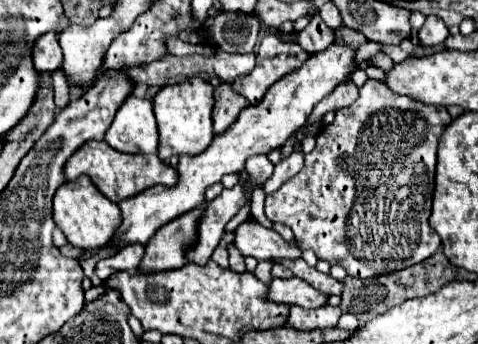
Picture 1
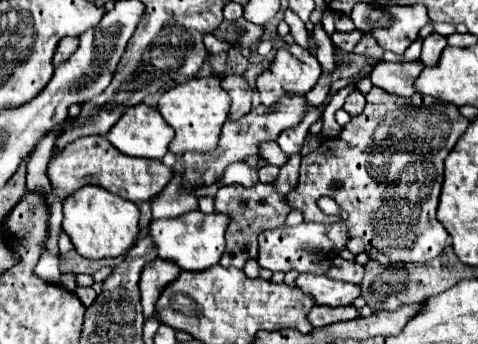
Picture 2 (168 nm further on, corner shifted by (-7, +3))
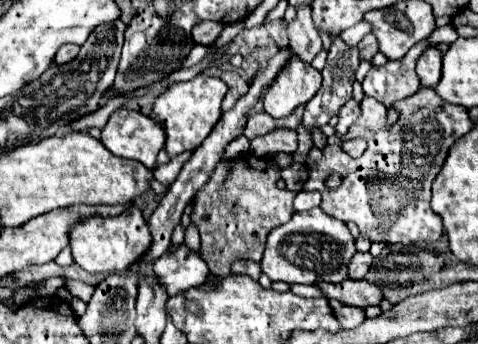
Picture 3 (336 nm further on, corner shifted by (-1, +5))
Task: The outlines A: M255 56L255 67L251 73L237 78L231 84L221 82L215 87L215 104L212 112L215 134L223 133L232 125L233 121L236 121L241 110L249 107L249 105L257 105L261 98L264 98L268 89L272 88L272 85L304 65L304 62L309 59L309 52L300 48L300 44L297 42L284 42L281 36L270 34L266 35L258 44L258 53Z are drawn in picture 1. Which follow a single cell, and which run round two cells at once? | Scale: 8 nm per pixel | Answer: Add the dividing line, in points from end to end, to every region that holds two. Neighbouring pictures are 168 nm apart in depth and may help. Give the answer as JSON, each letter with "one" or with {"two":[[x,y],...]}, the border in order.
{"A":{"two":[[231,83],[231,86],[249,104]]}}

